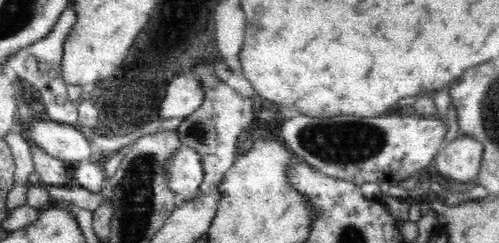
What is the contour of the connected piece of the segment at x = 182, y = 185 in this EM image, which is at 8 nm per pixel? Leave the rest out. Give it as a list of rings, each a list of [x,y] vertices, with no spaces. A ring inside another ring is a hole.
[[[179,146],[163,167],[167,175],[165,179],[180,201],[193,199],[199,194],[199,186],[203,182],[203,165],[201,155],[195,153],[193,148]]]

